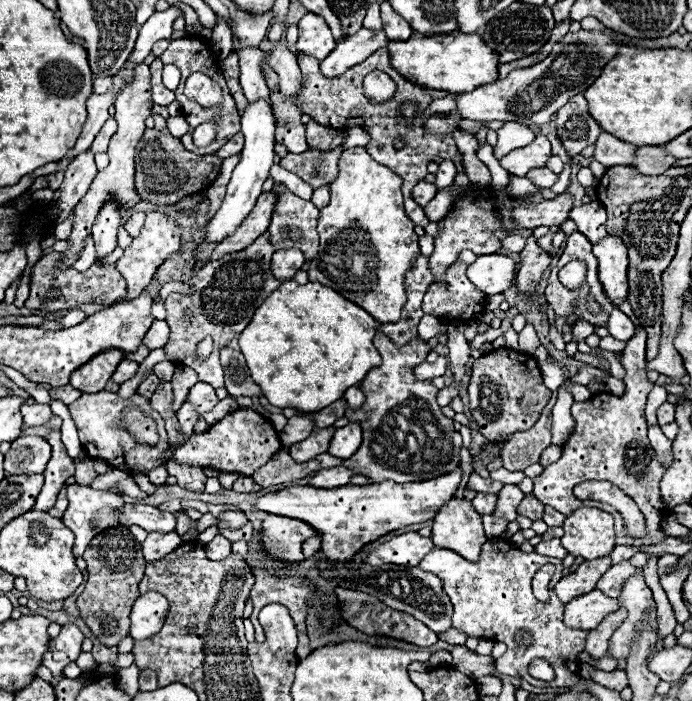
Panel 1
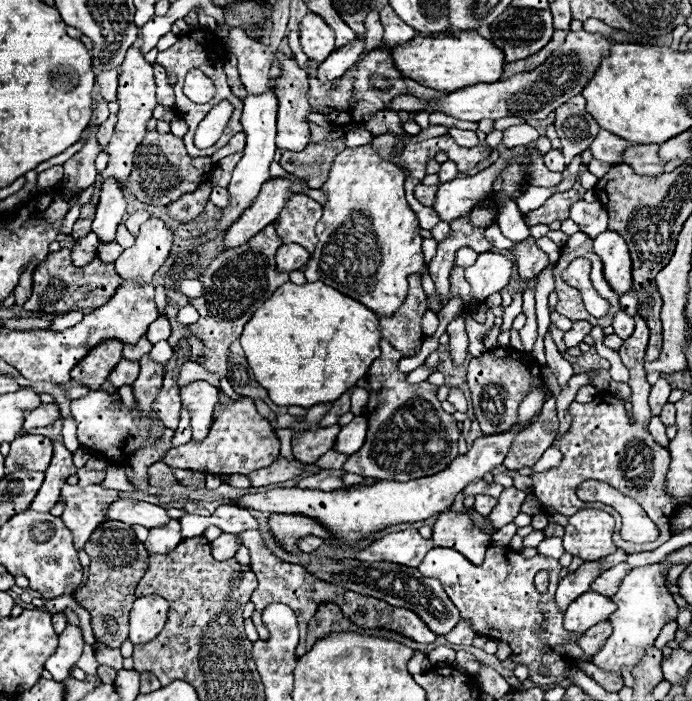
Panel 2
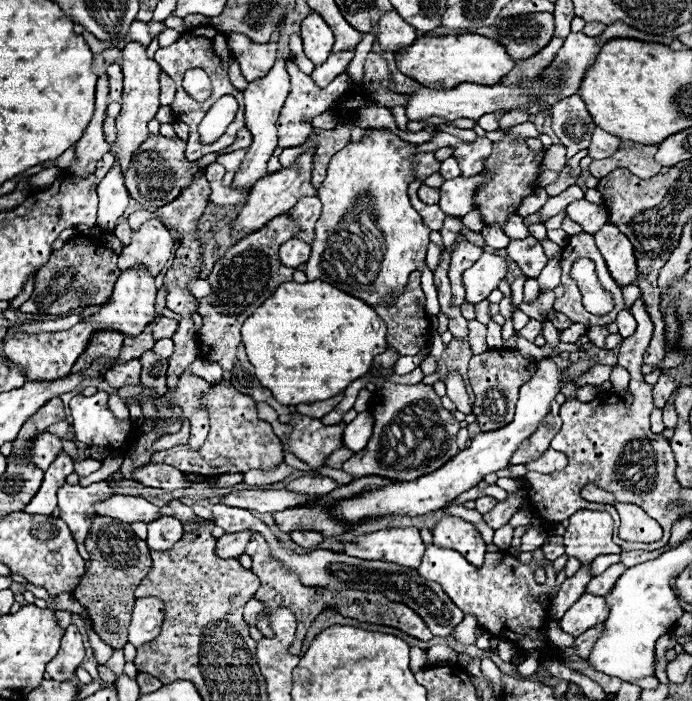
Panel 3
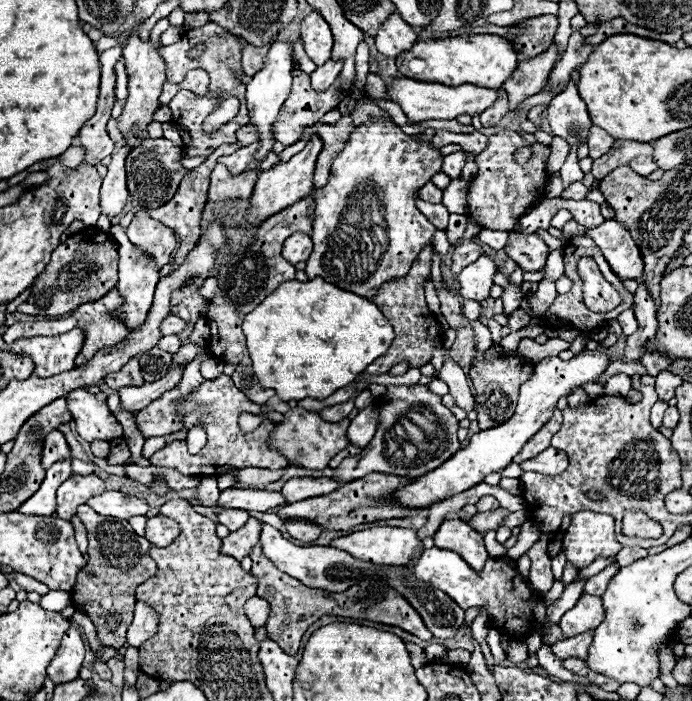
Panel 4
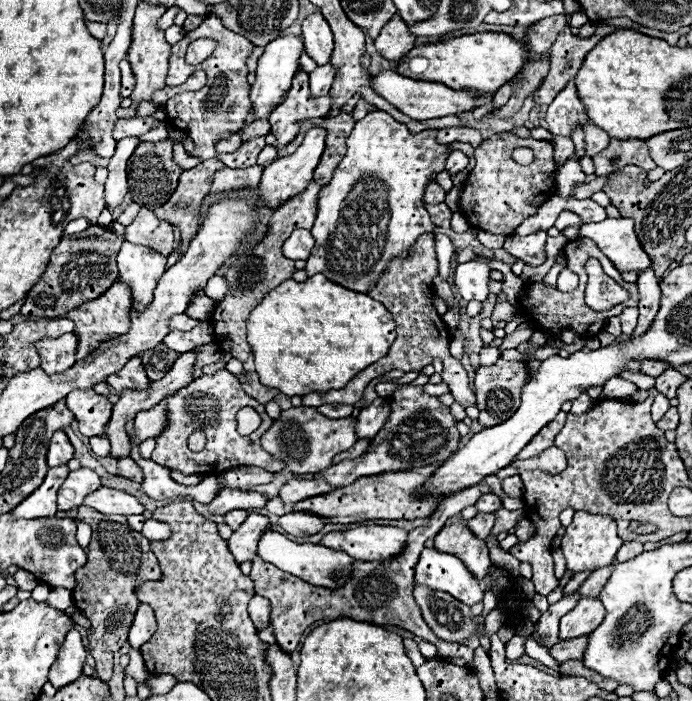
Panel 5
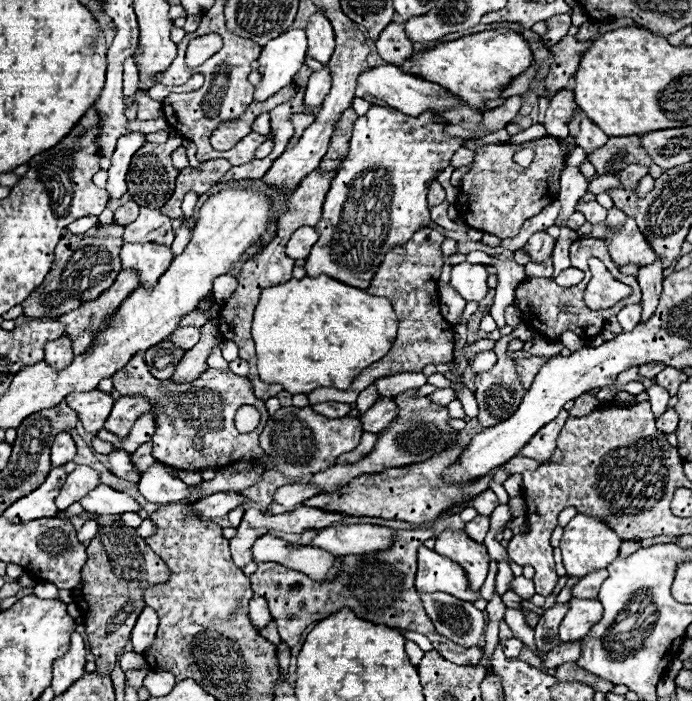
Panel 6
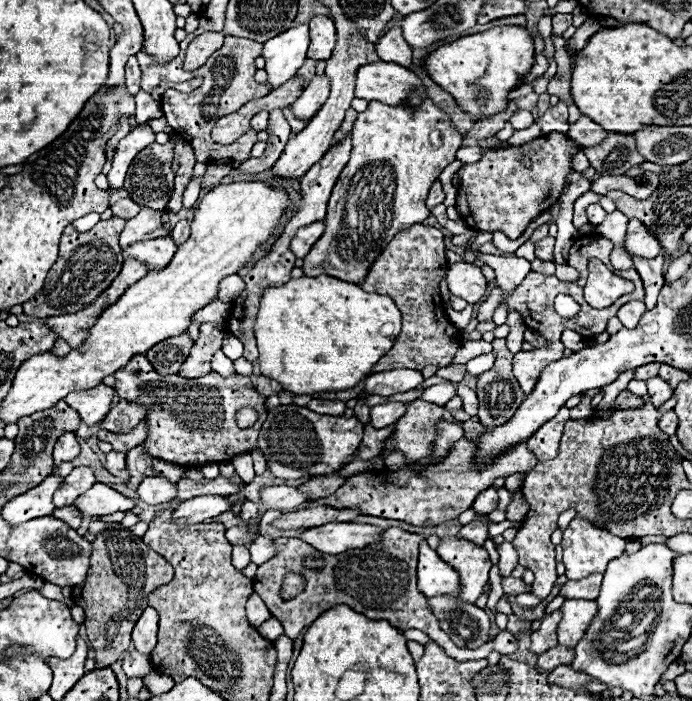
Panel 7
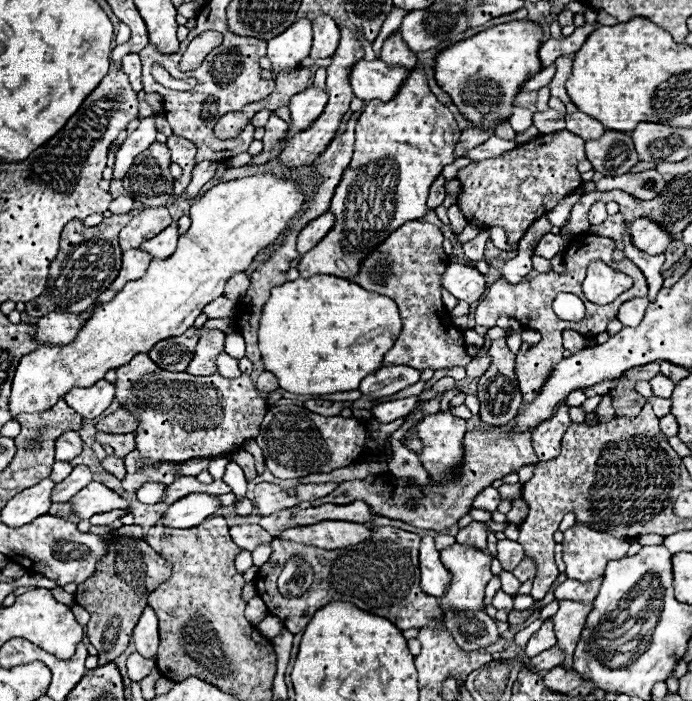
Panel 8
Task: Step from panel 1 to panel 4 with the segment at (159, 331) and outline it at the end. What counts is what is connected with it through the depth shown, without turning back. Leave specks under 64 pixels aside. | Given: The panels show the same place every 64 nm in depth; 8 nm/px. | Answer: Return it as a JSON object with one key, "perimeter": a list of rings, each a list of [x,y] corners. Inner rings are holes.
{"perimeter":[[[168,316],[168,318],[164,318],[160,330],[162,330],[164,336],[168,336],[168,334],[180,334],[182,330],[186,330],[186,326],[188,326],[188,324],[186,324],[182,318],[178,318],[178,316]]]}

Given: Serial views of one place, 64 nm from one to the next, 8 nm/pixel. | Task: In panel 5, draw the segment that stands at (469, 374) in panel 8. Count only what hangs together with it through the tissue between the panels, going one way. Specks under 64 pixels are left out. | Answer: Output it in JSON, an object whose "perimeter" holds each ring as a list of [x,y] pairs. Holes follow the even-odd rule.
{"perimeter":[[[482,348],[480,350],[480,366],[492,366],[500,358],[498,348]]]}

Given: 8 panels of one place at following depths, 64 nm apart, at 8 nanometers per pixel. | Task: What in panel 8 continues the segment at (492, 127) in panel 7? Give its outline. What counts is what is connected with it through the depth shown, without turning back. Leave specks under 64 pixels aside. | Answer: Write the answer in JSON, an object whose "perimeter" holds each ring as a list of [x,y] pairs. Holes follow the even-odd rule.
{"perimeter":[[[466,128],[466,130],[462,132],[458,144],[456,144],[454,156],[460,158],[464,152],[468,152],[468,150],[484,144],[492,134],[494,134],[494,130],[490,130],[490,128]]]}

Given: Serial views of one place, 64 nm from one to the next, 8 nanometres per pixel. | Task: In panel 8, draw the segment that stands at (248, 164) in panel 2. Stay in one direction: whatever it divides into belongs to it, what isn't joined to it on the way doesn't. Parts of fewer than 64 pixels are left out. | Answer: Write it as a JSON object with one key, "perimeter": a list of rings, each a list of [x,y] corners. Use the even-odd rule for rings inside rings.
{"perimeter":[[[300,18],[276,38],[268,40],[268,58],[272,62],[274,76],[282,70],[298,68],[310,54],[312,46],[312,20]]]}

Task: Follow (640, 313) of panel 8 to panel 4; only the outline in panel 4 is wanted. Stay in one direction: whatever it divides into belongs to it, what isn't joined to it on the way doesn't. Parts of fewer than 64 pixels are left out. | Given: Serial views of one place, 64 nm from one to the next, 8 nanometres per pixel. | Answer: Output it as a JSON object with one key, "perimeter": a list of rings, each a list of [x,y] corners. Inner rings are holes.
{"perimeter":[[[632,308],[624,310],[624,312],[618,316],[618,322],[620,322],[622,330],[624,330],[624,336],[632,334],[632,332],[636,330],[636,318],[634,318],[634,310],[632,310]]]}

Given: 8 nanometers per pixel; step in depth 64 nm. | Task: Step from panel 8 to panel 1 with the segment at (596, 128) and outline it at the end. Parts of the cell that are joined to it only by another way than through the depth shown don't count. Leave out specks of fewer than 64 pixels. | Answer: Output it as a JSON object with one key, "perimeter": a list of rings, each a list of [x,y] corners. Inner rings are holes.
{"perimeter":[[[602,132],[598,136],[598,140],[594,142],[596,150],[594,150],[594,160],[598,160],[600,164],[612,168],[612,166],[632,166],[632,144]]]}

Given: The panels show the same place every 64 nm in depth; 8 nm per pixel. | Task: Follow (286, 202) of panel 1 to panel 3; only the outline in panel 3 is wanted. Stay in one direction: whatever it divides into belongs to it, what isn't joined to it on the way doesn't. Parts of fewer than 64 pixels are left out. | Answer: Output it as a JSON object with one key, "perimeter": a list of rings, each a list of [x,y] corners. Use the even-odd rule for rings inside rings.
{"perimeter":[[[304,196],[298,200],[298,204],[290,210],[290,214],[300,222],[302,232],[296,234],[296,238],[304,238],[304,242],[312,244],[314,238],[314,224],[320,218],[320,200],[316,196]]]}

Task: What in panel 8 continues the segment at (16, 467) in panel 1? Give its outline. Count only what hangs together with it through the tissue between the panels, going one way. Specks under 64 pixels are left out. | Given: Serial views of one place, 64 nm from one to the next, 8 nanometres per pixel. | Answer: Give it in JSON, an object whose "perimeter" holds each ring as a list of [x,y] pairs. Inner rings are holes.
{"perimeter":[[[64,432],[58,440],[56,440],[56,460],[72,460],[76,458],[84,448],[84,442],[80,438],[78,432]]]}

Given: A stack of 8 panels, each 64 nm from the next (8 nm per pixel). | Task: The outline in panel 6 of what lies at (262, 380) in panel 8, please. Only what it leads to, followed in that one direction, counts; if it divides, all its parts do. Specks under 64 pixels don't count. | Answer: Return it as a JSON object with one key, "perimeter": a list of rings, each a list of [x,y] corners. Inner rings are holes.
{"perimeter":[[[258,376],[252,378],[252,388],[254,388],[254,394],[258,398],[262,398],[262,400],[268,400],[268,398],[276,396],[278,392],[282,392],[282,386],[280,384],[266,384]]]}

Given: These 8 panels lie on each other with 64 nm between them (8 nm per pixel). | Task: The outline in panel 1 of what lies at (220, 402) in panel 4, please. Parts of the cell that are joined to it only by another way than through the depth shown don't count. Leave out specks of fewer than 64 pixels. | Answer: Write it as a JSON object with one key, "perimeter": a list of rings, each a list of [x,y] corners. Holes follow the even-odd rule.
{"perimeter":[[[236,408],[234,412],[226,414],[222,420],[210,426],[210,430],[202,436],[192,436],[186,444],[172,452],[172,460],[176,464],[198,466],[198,468],[212,468],[220,472],[236,472],[242,476],[250,476],[260,466],[270,462],[270,458],[282,448],[276,430],[272,424],[260,416],[252,408]]]}

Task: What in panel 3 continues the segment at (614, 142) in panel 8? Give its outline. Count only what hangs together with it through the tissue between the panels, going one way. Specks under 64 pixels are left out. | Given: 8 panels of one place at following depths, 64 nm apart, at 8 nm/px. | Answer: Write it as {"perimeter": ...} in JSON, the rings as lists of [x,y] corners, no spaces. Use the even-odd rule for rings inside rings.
{"perimeter":[[[624,140],[612,156],[604,160],[592,160],[590,174],[594,178],[604,178],[616,168],[628,168],[632,174],[640,178],[652,178],[660,174],[660,164],[654,162],[654,154],[656,154],[654,144],[636,144]]]}

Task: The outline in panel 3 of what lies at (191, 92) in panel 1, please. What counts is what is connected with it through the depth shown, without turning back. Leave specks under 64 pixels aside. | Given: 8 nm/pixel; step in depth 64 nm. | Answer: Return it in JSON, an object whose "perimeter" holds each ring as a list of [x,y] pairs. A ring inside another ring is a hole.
{"perimeter":[[[192,68],[184,74],[184,82],[182,82],[182,88],[192,96],[196,98],[198,102],[204,102],[204,98],[208,98],[208,94],[212,92],[212,86],[210,86],[210,78],[204,70],[200,68]]]}

